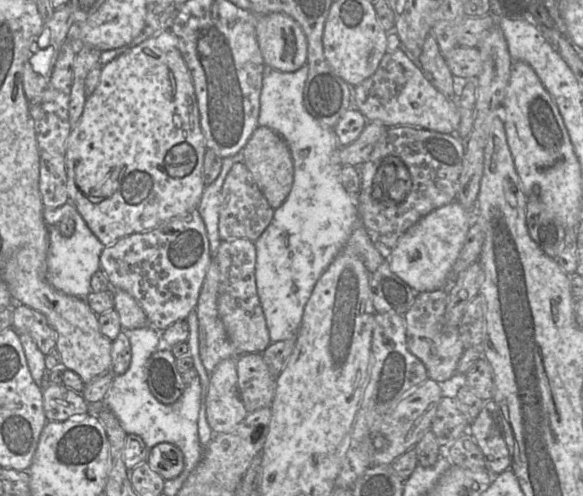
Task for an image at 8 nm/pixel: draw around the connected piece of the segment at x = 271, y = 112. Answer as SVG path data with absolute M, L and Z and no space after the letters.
M307 64L295 72L282 72L266 65L263 70L258 125L274 130L285 140L290 149L294 166L293 184L287 198L280 207L274 210L270 224L254 241L257 293L271 342L296 336L305 305L316 282L341 252L359 222L355 197L346 192L340 180L343 166L339 163L336 154L339 144L334 130L317 121L304 106L303 90L307 75Z

